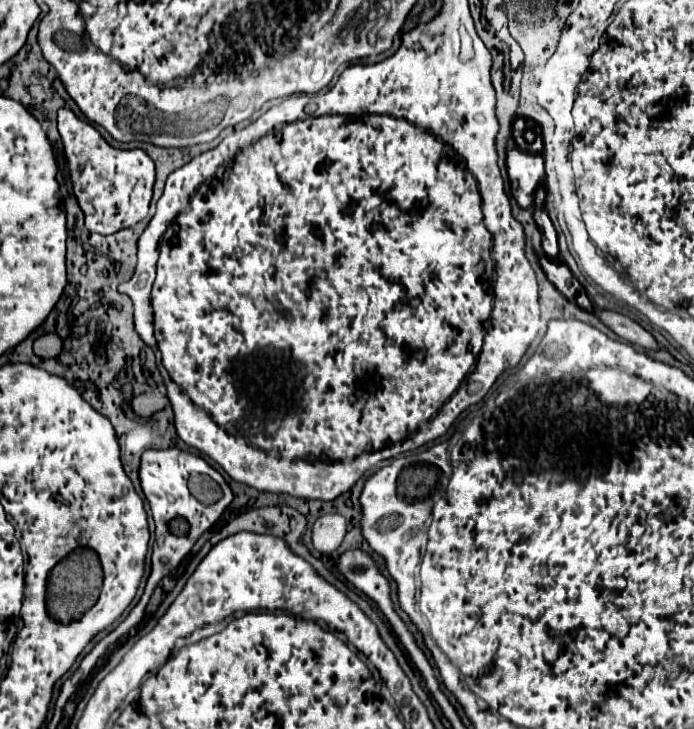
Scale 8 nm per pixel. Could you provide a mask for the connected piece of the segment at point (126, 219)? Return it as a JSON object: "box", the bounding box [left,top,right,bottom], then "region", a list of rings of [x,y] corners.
{"box":[57,109,155,235],"region":[[[59,109],[57,123],[73,193],[85,213],[85,227],[99,235],[113,235],[141,221],[149,211],[155,181],[155,165],[147,153],[141,149],[113,149],[93,125],[77,119],[71,109]]]}

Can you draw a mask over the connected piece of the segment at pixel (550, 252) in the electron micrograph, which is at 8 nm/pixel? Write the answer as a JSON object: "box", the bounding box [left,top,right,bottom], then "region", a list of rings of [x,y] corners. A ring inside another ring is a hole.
{"box":[535,189,559,261],"region":[[[537,189],[537,197],[535,197],[535,221],[537,227],[543,235],[543,251],[549,259],[559,261],[559,245],[557,245],[557,231],[551,223],[551,219],[547,217],[547,213],[541,209],[541,203],[545,201],[545,189]]]}

